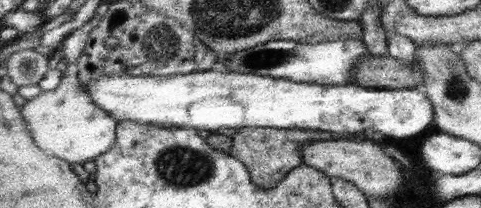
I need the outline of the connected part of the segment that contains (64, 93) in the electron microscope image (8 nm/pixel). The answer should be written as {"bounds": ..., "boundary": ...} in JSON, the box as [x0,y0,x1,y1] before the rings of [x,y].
{"bounds":[23,18,118,164],"boundary":[[[101,18],[87,22],[85,26],[74,30],[58,47],[57,56],[67,62],[61,84],[52,91],[42,91],[40,95],[25,101],[23,116],[33,128],[37,146],[57,158],[73,164],[89,164],[112,150],[116,144],[118,120],[98,105],[91,93],[83,86],[79,76],[79,59],[84,53],[90,32],[100,23]]]}

